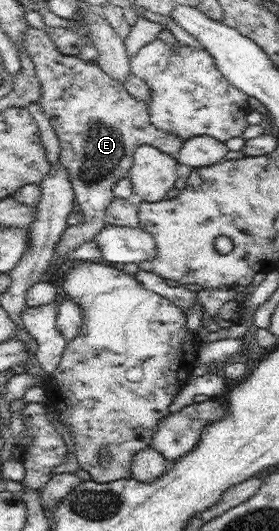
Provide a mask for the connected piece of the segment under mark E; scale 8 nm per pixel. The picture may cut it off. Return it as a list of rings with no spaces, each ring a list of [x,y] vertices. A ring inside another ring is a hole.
[[[28,25],[27,28],[24,36],[24,48],[29,53],[34,64],[35,74],[41,83],[41,97],[39,97],[38,103],[43,107],[45,116],[58,136],[61,150],[60,164],[67,169],[75,200],[84,214],[84,221],[76,226],[68,226],[63,232],[61,240],[56,244],[54,260],[57,260],[57,264],[63,264],[65,260],[62,258],[66,254],[77,250],[82,244],[93,241],[97,234],[107,226],[106,210],[116,197],[113,194],[113,187],[120,178],[128,176],[136,148],[141,145],[149,145],[177,158],[184,139],[157,128],[150,119],[148,105],[127,93],[124,86],[103,72],[97,63],[93,64],[77,56],[65,56],[59,52],[57,45],[53,44],[45,29],[35,29]]]

